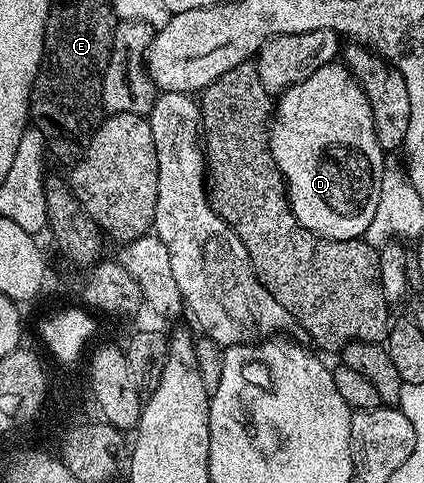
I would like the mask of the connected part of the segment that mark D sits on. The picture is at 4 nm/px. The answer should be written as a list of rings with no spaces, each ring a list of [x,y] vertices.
[[[338,60],[324,64],[324,68],[316,68],[316,72],[312,72],[312,76],[308,76],[308,80],[304,80],[277,95],[276,109],[270,127],[270,147],[282,177],[286,179],[286,193],[290,200],[290,207],[300,225],[308,228],[314,234],[320,235],[321,238],[331,238],[332,240],[352,240],[353,238],[362,238],[365,235],[368,224],[372,224],[376,204],[380,201],[380,176],[384,169],[384,152],[376,140],[376,128],[372,120],[372,108],[368,104],[368,96],[362,90],[362,85],[359,84],[358,79],[350,73],[349,66]]]

